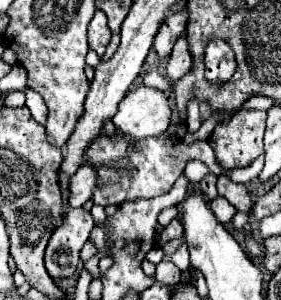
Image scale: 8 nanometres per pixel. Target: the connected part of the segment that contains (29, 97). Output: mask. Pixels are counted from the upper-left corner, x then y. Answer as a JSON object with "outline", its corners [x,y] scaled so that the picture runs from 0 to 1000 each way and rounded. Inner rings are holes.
{"outline":[[[93,300],[93,353],[107,360],[114,393],[121,393],[135,413],[157,420],[171,373],[164,373],[164,347],[157,347],[149,320],[142,320],[135,307],[121,307],[121,300]]]}

